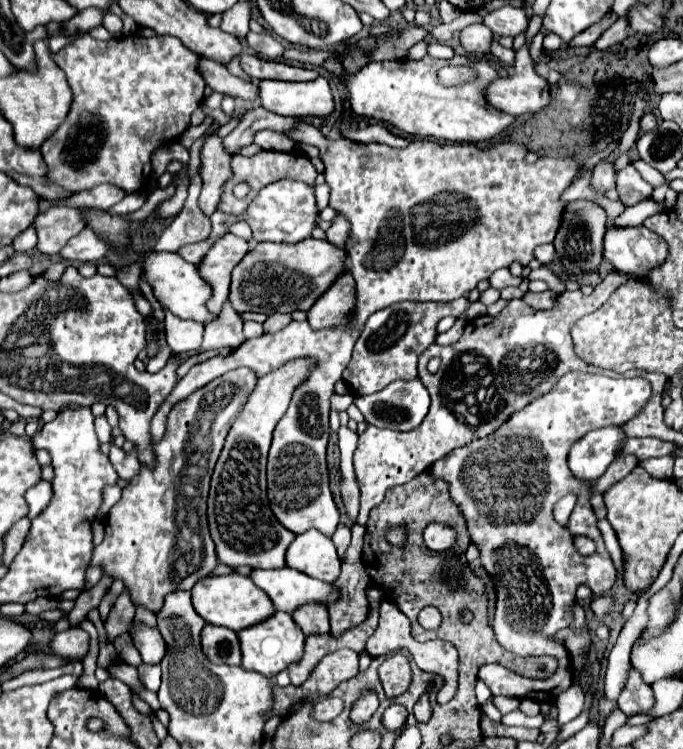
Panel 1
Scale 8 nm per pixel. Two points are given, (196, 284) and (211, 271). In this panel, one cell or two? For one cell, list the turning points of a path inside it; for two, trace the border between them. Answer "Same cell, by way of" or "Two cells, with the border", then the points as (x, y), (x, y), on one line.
Two cells, with the border (198, 265), (201, 276), (209, 282), (213, 289), (212, 298), (209, 301), (209, 309), (212, 313), (219, 314)

